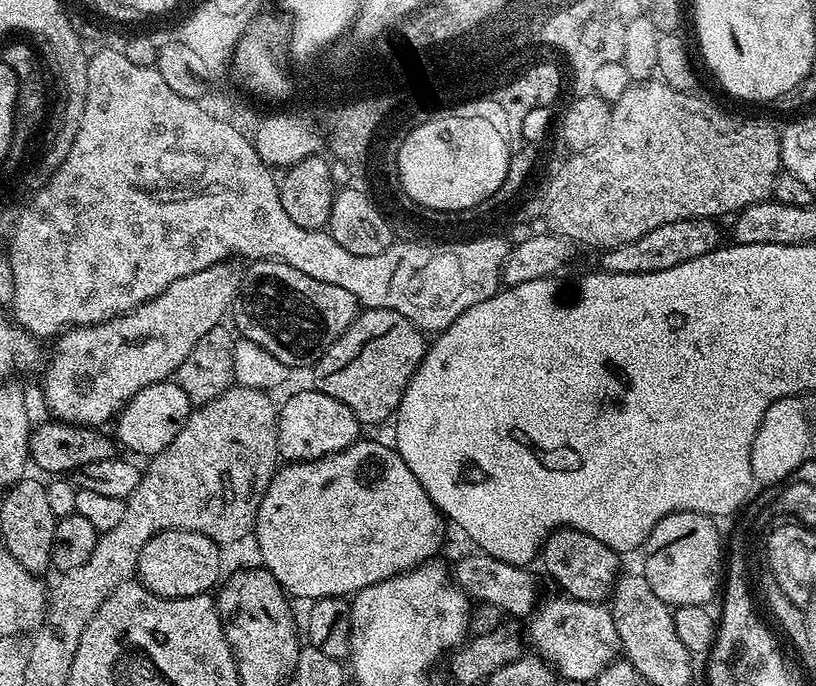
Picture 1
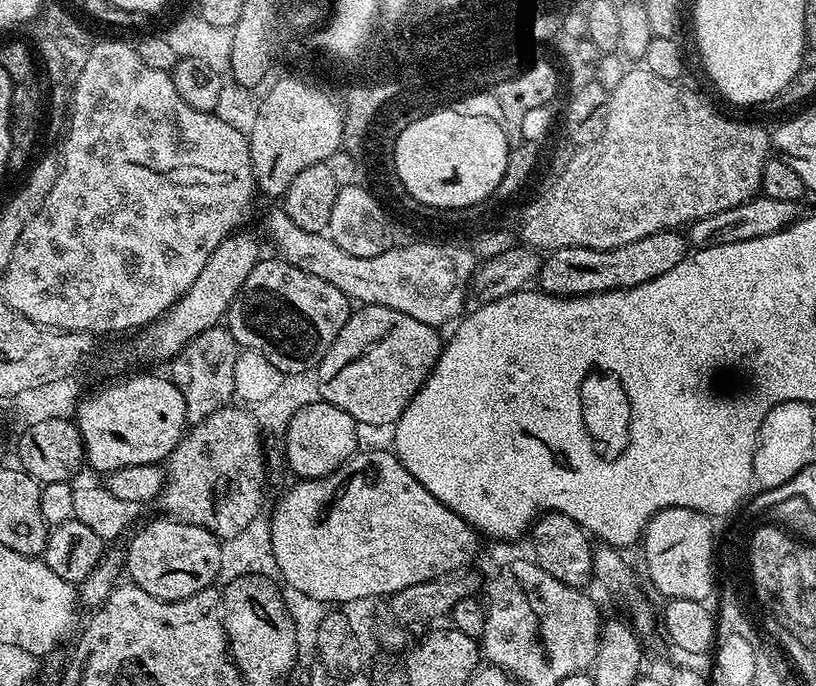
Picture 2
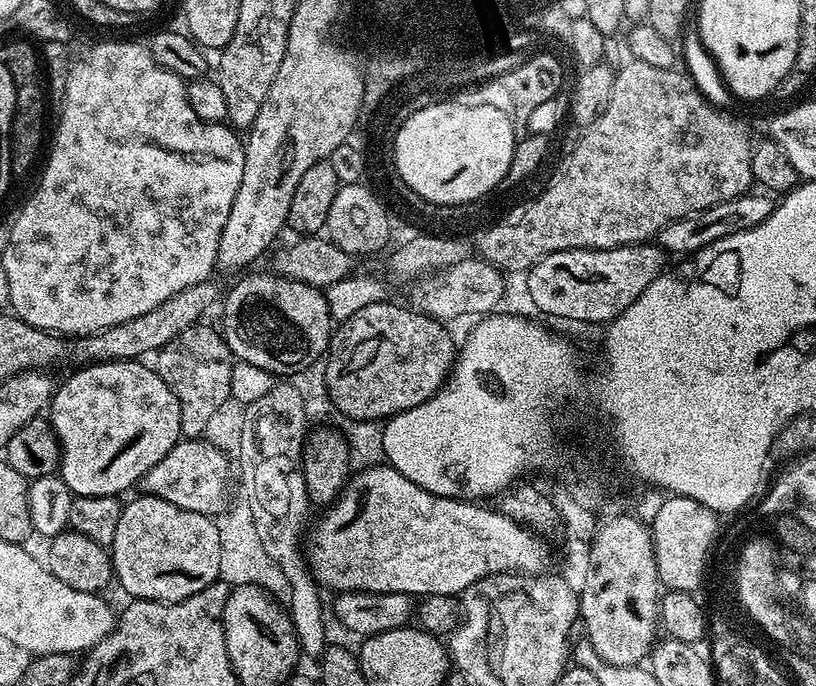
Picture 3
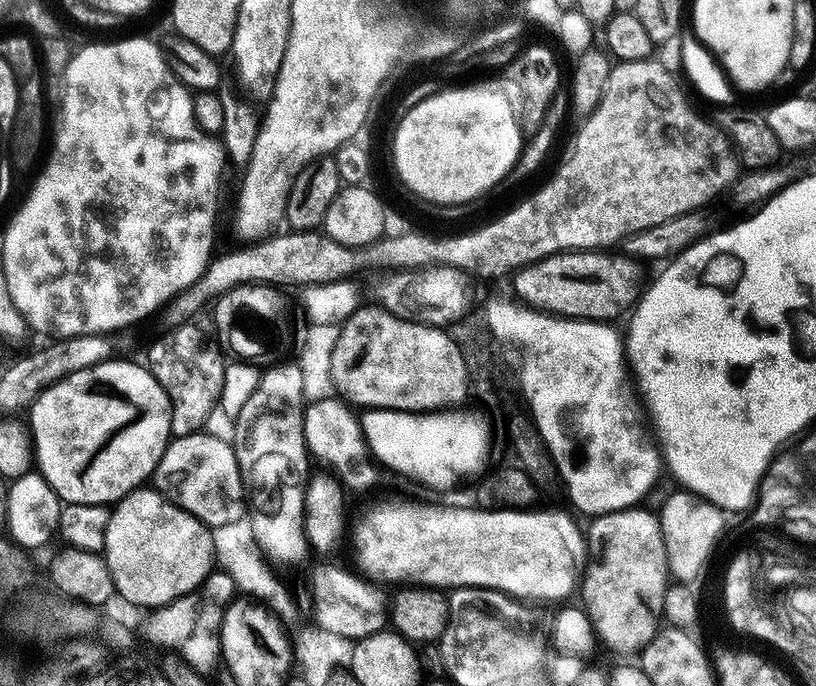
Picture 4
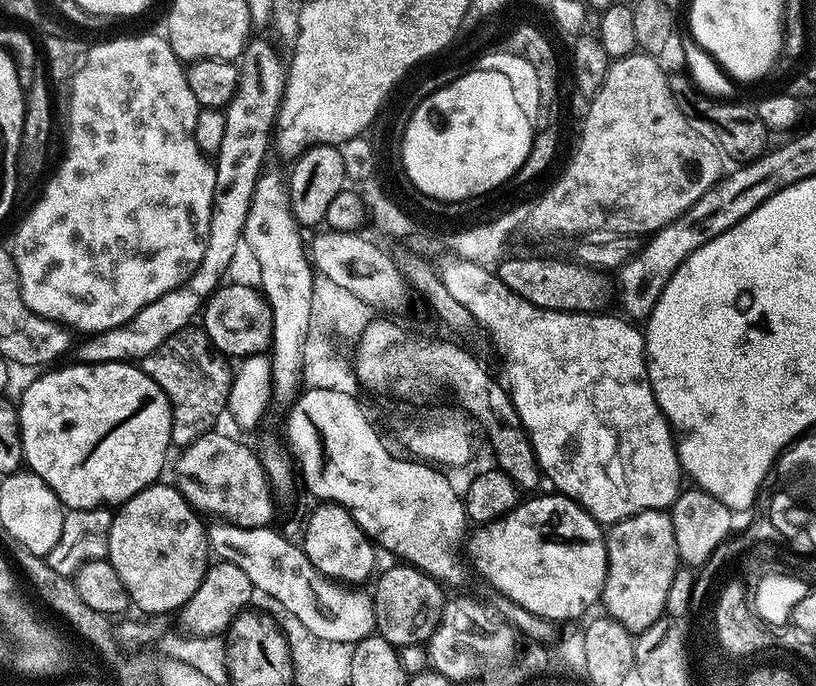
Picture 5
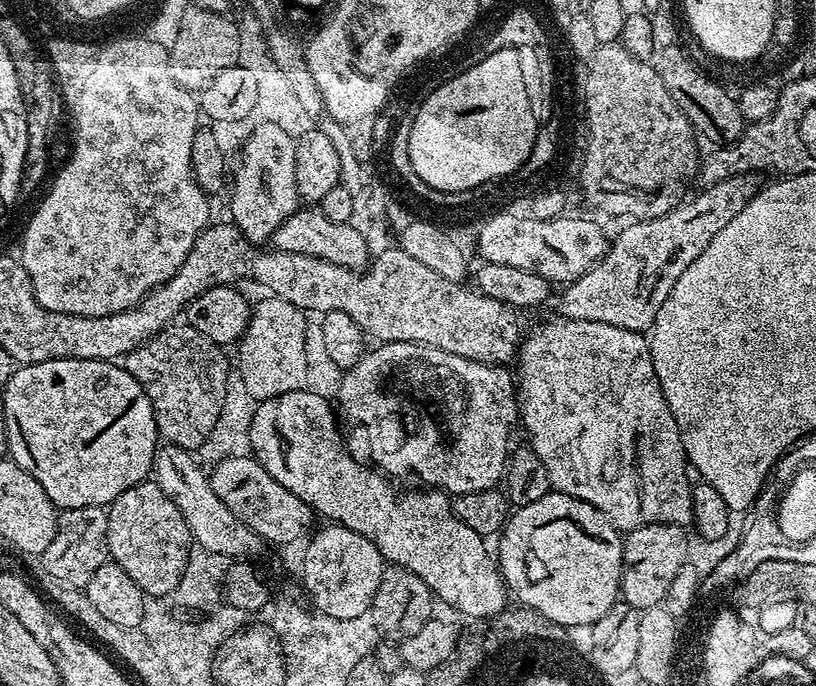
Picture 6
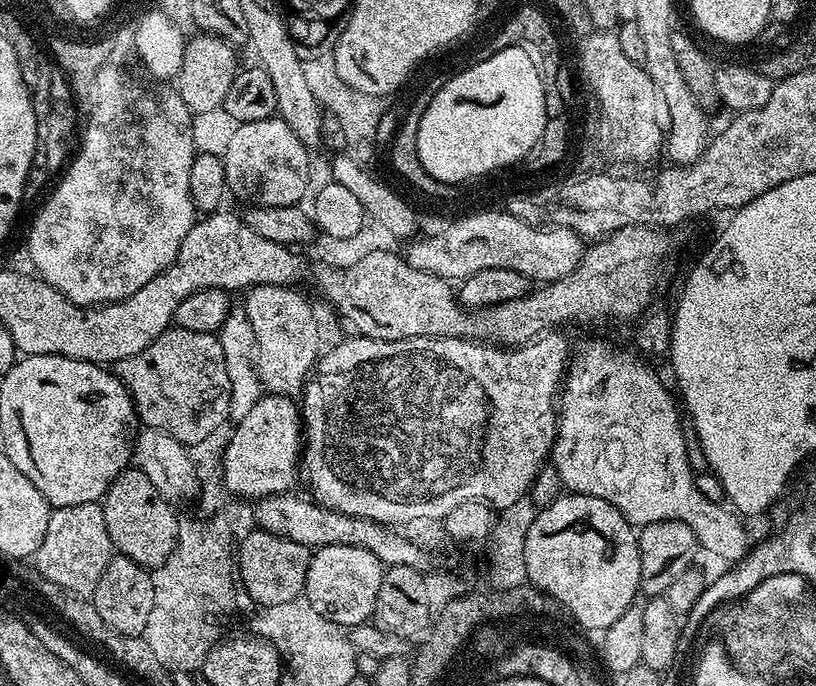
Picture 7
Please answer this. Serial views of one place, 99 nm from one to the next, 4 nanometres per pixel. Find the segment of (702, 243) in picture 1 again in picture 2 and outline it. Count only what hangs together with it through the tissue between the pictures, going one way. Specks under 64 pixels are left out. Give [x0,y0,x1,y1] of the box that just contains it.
[538,230,689,296]

